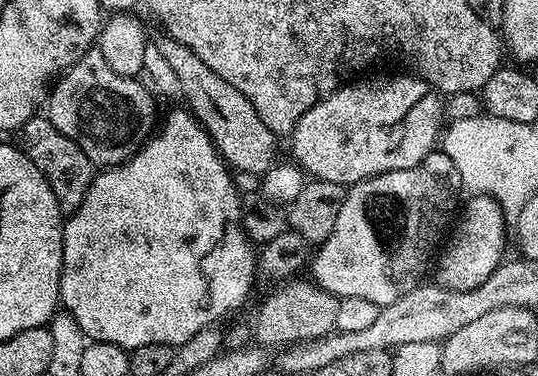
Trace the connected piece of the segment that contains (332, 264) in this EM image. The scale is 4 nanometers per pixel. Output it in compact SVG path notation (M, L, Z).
M443 152L428 154L422 162L415 164L415 168L399 168L399 172L383 172L374 178L356 182L345 191L331 236L320 243L318 250L321 251L312 255L312 281L339 300L363 296L363 300L371 300L371 304L376 306L395 304L395 300L422 285L424 278L421 277L428 270L430 273L431 263L458 213L457 197L460 194L463 194L463 187L459 168L455 168L451 156Z

